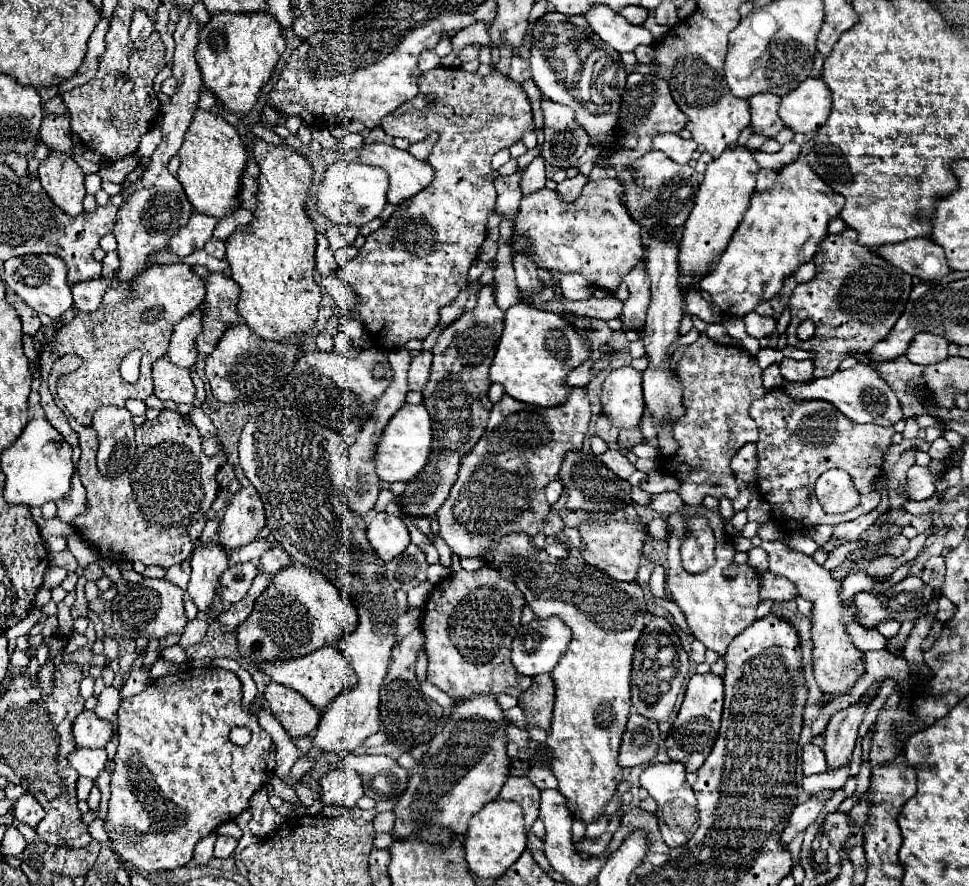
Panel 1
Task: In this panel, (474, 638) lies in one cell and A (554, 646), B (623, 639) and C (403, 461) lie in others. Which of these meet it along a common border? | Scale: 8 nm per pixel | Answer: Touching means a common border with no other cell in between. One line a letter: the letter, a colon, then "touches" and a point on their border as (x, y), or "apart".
A: touches (510, 656)
B: touches (509, 579)
C: apart

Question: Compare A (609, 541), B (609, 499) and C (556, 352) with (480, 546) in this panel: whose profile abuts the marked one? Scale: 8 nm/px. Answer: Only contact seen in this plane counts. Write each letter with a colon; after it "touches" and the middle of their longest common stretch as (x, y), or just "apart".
A: apart
B: touches (564, 458)
C: touches (537, 406)

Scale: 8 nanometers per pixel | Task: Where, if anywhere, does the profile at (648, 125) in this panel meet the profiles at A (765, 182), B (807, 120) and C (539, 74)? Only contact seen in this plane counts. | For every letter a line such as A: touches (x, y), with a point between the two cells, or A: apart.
A: apart
B: apart
C: touches (619, 123)

